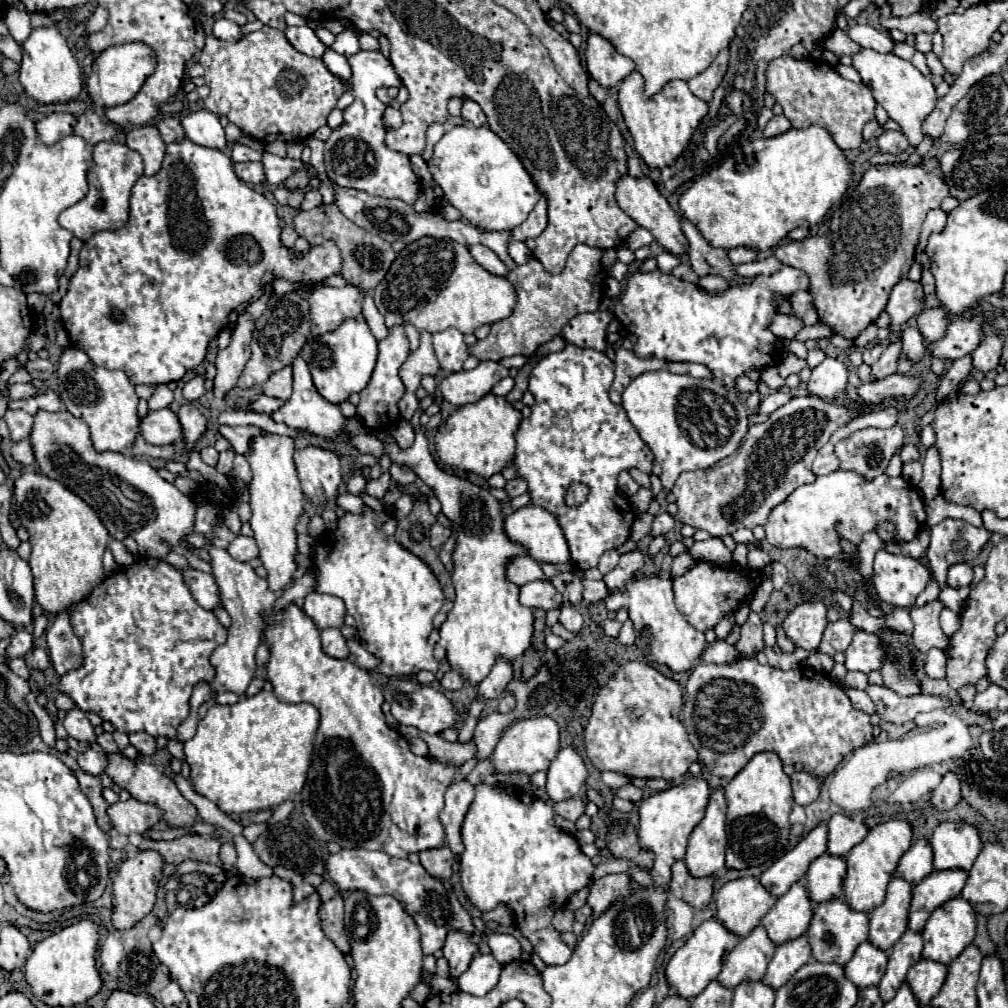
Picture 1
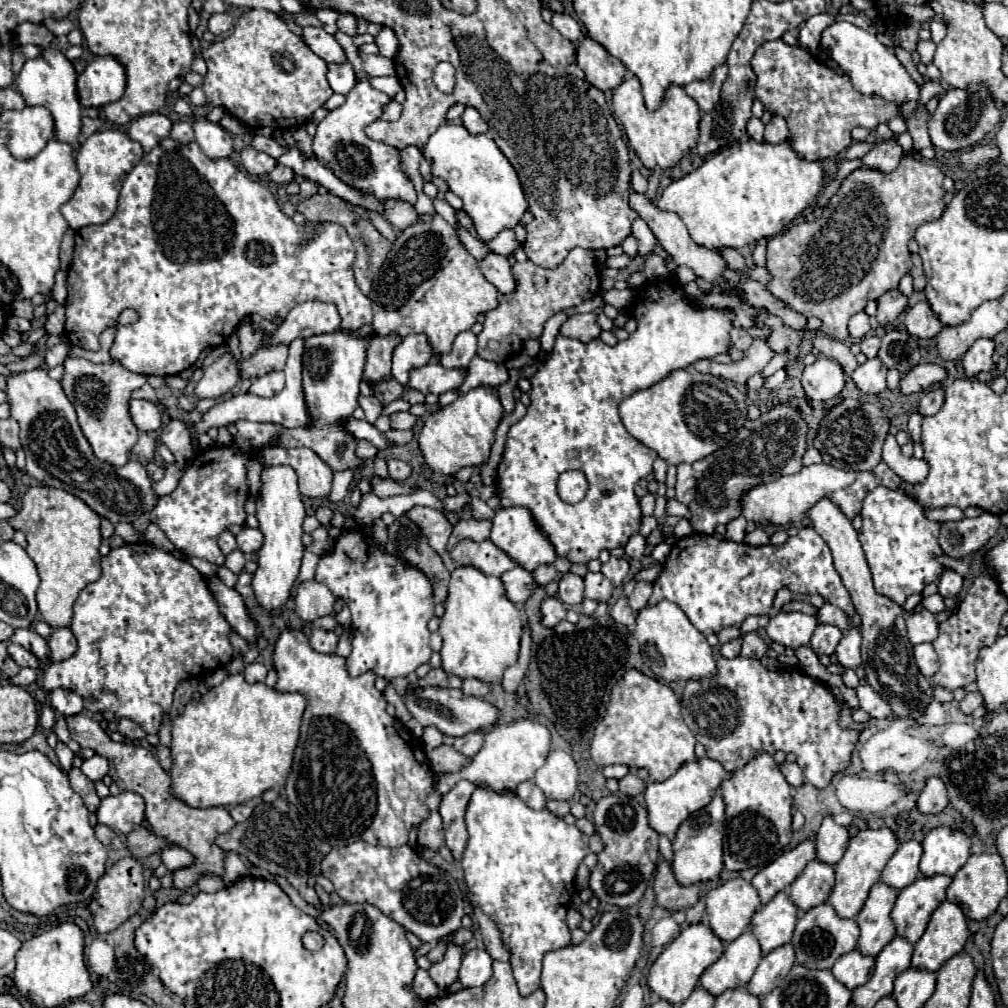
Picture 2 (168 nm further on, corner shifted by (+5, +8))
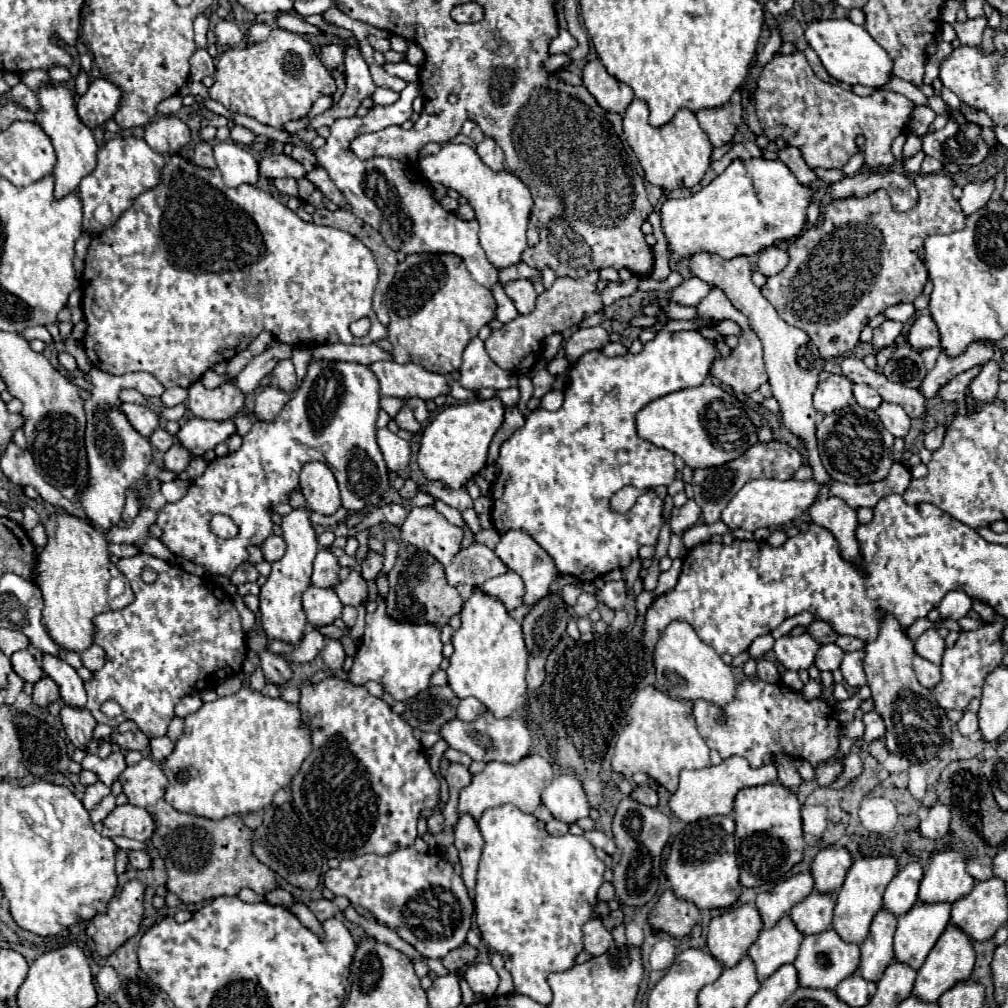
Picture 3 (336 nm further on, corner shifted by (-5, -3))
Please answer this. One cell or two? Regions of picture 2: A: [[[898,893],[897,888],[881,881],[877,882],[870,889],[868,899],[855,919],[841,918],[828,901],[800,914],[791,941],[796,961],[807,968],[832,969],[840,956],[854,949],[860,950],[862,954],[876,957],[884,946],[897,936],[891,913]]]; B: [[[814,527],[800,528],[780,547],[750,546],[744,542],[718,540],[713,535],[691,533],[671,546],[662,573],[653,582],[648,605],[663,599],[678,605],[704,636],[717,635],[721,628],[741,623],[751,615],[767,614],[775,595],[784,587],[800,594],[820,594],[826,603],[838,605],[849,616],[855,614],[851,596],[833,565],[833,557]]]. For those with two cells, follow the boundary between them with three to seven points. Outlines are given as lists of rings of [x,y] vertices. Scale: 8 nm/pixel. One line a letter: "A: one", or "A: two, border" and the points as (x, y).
A: two, border (856, 919), (859, 928), (857, 948)
B: one

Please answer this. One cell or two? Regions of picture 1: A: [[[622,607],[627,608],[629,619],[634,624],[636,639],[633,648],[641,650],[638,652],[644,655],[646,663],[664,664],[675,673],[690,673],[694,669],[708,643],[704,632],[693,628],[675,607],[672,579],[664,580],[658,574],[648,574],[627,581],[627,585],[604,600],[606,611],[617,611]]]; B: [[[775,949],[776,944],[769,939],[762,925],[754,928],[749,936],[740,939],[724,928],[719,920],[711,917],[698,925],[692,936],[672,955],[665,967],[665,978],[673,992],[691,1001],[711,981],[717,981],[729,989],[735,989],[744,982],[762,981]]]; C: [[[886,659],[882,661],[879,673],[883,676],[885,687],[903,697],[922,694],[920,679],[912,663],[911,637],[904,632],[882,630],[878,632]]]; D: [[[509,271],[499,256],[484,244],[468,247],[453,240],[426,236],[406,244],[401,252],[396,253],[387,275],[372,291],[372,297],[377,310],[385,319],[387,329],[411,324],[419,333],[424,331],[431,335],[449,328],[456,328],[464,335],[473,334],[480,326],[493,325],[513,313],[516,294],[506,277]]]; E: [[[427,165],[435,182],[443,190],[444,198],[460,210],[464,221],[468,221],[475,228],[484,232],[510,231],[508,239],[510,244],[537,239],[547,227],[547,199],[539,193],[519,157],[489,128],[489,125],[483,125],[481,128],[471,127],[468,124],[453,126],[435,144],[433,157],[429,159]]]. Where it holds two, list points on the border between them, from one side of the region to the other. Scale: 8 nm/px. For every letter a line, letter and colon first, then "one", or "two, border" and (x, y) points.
A: one
B: two, border (739, 938), (725, 955), (716, 980)
C: one
D: two, border (468, 247), (470, 255), (481, 266), (495, 275), (505, 277)
E: two, border (542, 197), (534, 205), (528, 216), (509, 230)

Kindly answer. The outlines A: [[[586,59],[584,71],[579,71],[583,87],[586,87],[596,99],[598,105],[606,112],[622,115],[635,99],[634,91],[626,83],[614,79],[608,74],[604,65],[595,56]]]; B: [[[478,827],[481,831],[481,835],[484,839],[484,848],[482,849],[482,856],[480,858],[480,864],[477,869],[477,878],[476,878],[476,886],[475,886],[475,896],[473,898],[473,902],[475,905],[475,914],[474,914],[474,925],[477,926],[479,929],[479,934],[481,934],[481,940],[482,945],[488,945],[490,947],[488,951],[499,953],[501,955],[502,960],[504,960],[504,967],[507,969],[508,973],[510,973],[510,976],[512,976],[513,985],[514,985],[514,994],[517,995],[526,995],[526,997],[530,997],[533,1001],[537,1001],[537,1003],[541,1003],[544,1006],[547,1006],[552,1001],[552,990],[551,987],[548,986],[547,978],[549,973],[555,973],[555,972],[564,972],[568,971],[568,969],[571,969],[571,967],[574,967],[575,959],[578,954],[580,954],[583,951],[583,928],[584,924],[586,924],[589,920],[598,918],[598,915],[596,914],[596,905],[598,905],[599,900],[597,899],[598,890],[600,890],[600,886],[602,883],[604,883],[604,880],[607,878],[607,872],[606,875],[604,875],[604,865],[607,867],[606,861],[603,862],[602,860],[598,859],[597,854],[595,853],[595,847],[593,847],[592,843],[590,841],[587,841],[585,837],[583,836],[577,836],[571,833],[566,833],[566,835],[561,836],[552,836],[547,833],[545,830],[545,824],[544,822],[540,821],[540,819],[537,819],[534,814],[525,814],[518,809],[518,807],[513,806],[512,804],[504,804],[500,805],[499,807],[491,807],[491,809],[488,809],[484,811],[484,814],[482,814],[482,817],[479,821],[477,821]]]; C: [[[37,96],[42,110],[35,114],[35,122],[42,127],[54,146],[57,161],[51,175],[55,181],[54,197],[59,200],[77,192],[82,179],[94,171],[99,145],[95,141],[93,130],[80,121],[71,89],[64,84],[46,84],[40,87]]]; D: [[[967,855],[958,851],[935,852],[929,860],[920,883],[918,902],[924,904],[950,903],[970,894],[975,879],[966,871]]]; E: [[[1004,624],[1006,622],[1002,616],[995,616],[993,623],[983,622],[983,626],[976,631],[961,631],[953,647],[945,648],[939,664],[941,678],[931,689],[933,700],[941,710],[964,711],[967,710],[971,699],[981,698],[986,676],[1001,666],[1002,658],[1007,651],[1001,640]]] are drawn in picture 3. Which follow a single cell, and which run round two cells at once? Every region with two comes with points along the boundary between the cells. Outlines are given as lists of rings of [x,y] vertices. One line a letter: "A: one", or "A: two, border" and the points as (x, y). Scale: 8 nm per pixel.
A: one
B: one
C: one
D: one
E: one

